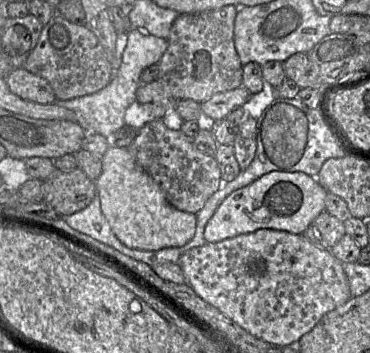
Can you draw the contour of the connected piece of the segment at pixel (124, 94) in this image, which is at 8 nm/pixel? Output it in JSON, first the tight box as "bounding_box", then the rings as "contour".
{"bounding_box":[55,30,168,138],"contour":[[[129,30],[127,44],[121,55],[121,63],[107,86],[99,91],[70,100],[56,100],[55,104],[72,110],[78,123],[85,132],[94,132],[107,138],[125,125],[124,115],[129,105],[136,101],[136,91],[140,86],[140,74],[150,65],[160,61],[168,47],[167,39],[139,31]]]}

